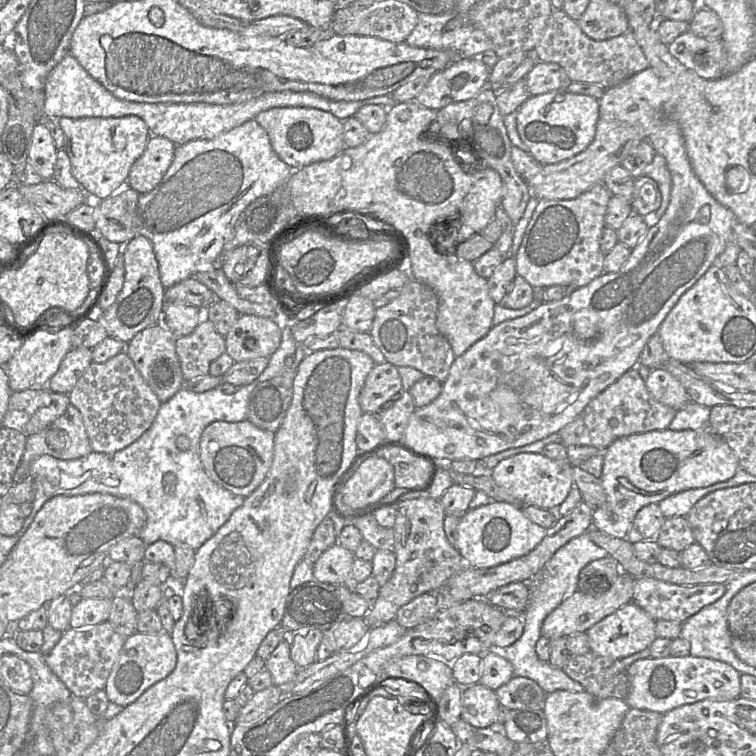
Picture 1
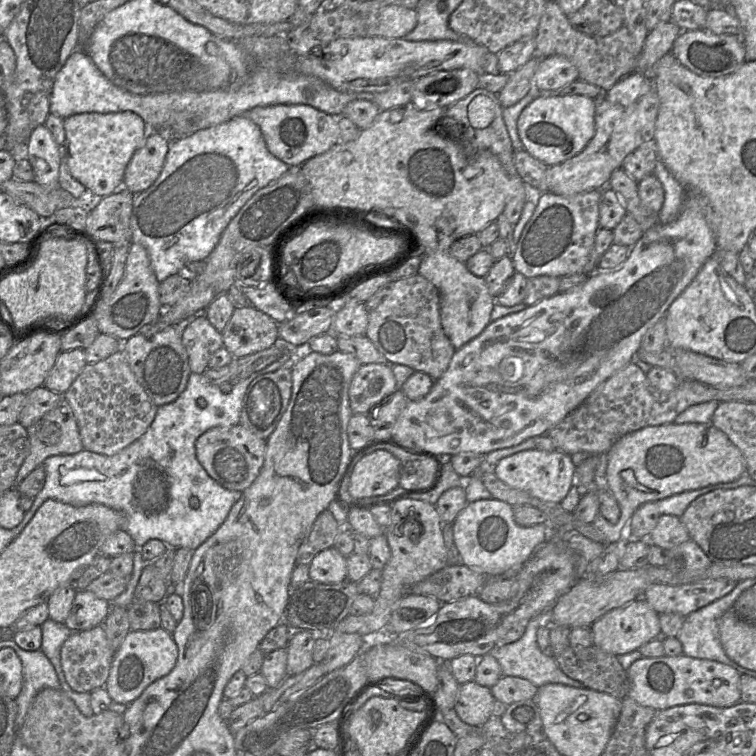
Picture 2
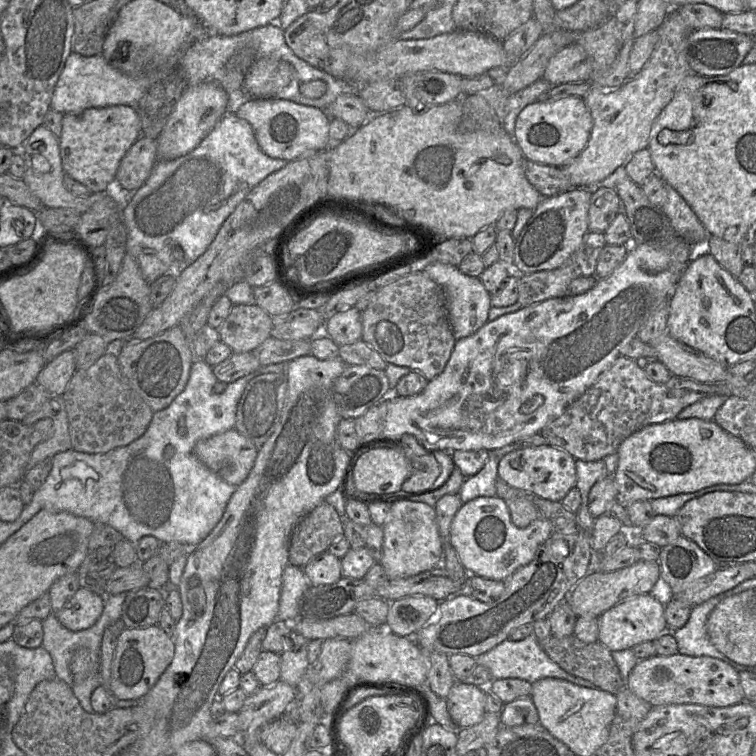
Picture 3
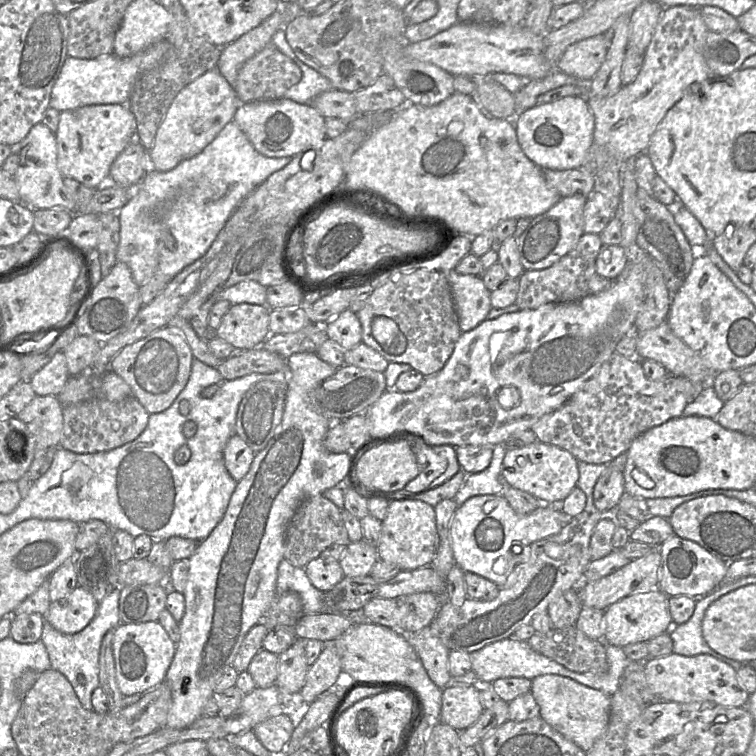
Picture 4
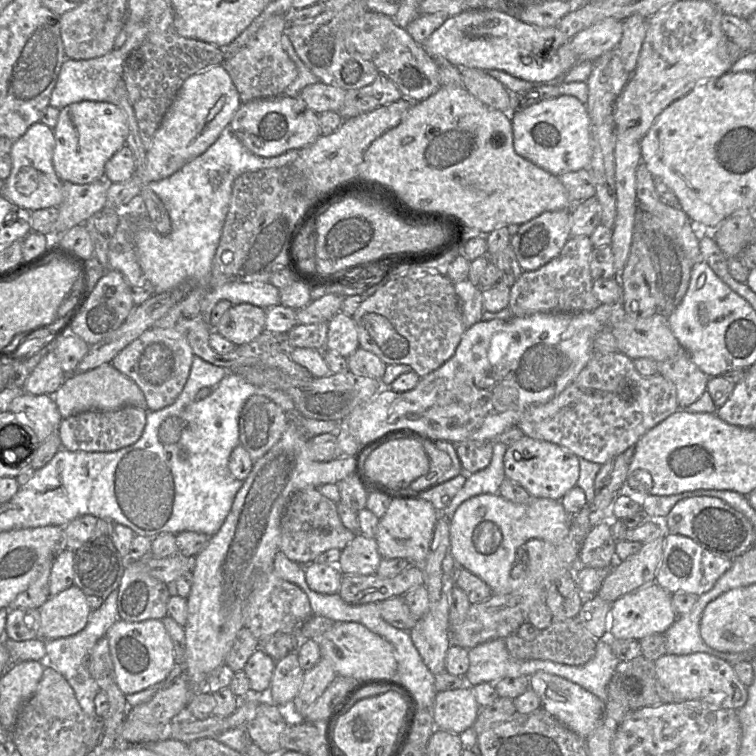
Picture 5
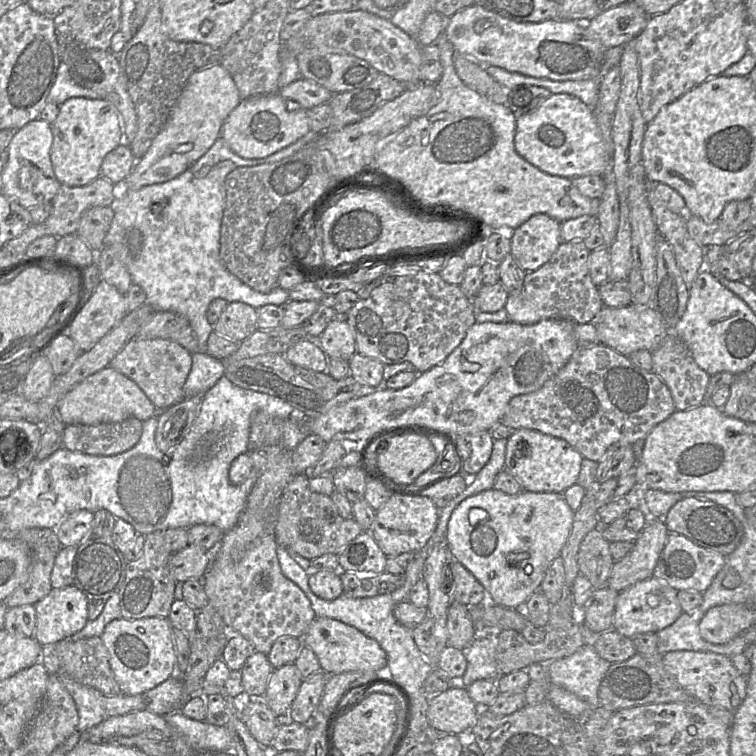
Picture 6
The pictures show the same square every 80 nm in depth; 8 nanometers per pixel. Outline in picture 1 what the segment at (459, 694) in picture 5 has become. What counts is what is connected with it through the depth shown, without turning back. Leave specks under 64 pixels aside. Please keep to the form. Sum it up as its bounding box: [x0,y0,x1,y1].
[461,683,499,728]

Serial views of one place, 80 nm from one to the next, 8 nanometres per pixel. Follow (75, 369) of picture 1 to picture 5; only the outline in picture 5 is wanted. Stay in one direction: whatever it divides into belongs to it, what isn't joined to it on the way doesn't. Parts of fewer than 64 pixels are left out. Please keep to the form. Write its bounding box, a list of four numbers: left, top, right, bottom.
[23,351,67,396]

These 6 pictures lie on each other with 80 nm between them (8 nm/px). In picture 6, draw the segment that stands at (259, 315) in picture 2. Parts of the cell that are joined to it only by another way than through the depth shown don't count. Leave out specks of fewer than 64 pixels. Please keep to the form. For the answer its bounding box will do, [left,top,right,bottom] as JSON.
[213,302,257,343]

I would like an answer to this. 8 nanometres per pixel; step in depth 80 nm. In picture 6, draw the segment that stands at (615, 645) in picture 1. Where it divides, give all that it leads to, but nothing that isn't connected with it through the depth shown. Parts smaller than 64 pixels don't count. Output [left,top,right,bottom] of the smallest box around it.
[612,575,683,638]

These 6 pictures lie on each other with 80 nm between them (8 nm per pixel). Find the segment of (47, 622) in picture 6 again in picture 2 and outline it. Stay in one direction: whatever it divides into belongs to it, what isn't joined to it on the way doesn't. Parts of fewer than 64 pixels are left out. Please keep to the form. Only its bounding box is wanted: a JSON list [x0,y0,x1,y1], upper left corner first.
[64,590,110,631]

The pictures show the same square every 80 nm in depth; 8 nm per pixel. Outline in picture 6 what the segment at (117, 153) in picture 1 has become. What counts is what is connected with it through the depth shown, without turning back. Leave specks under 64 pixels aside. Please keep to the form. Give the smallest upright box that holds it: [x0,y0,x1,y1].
[50,97,121,186]

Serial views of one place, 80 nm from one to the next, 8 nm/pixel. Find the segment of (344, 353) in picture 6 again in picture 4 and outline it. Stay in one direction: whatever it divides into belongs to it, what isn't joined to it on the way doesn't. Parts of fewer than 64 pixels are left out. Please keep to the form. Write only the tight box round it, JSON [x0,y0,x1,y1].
[325,309,362,350]

